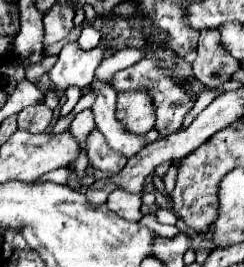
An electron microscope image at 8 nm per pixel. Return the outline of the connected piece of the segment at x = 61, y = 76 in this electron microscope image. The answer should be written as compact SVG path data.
M102 41L92 51L82 51L78 49L76 43L66 43L58 55L56 65L48 73L52 87L60 93L64 93L68 87L86 89L94 79L96 67L104 59L104 51L106 51L106 41Z

